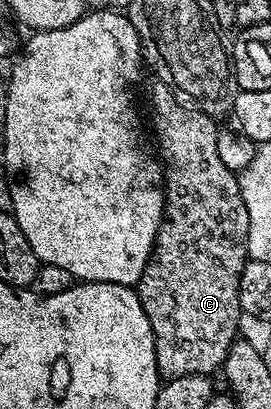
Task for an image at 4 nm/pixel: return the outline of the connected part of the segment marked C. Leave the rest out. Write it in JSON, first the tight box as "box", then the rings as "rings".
{"box":[137,84,249,380],"rings":[[[155,84],[152,88],[151,102],[155,105],[155,138],[159,141],[157,154],[165,163],[163,222],[145,264],[145,272],[137,284],[137,293],[155,333],[160,375],[167,380],[194,374],[211,376],[214,370],[216,373],[222,367],[229,348],[240,333],[239,281],[243,265],[249,261],[249,212],[245,212],[245,200],[241,196],[236,171],[227,167],[219,151],[220,123],[205,112],[181,105],[173,92],[162,84]]]}

